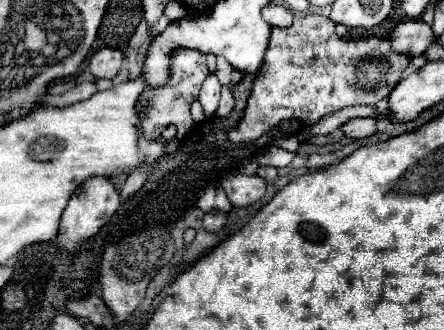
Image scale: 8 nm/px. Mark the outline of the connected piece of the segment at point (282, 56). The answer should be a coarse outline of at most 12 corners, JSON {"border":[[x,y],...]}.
{"border":[[324,16],[272,28],[228,140],[374,106],[408,68]]}

